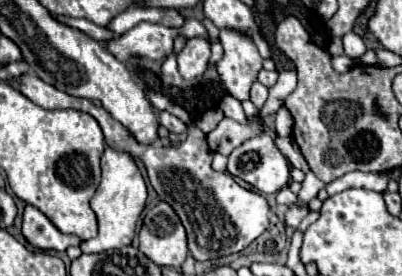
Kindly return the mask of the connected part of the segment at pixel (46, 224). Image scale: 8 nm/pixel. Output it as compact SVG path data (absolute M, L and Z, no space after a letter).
M32 205L24 209L22 235L32 247L44 251L66 251L70 245L80 245L80 239L76 235L60 233L52 221Z

